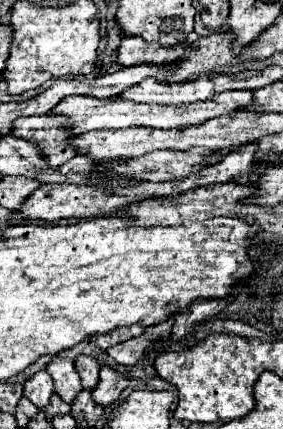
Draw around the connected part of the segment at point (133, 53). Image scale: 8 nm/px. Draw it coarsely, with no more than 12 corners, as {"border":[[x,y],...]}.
{"border":[[126,36],[118,50],[122,66],[178,62],[192,42],[178,48]]}

